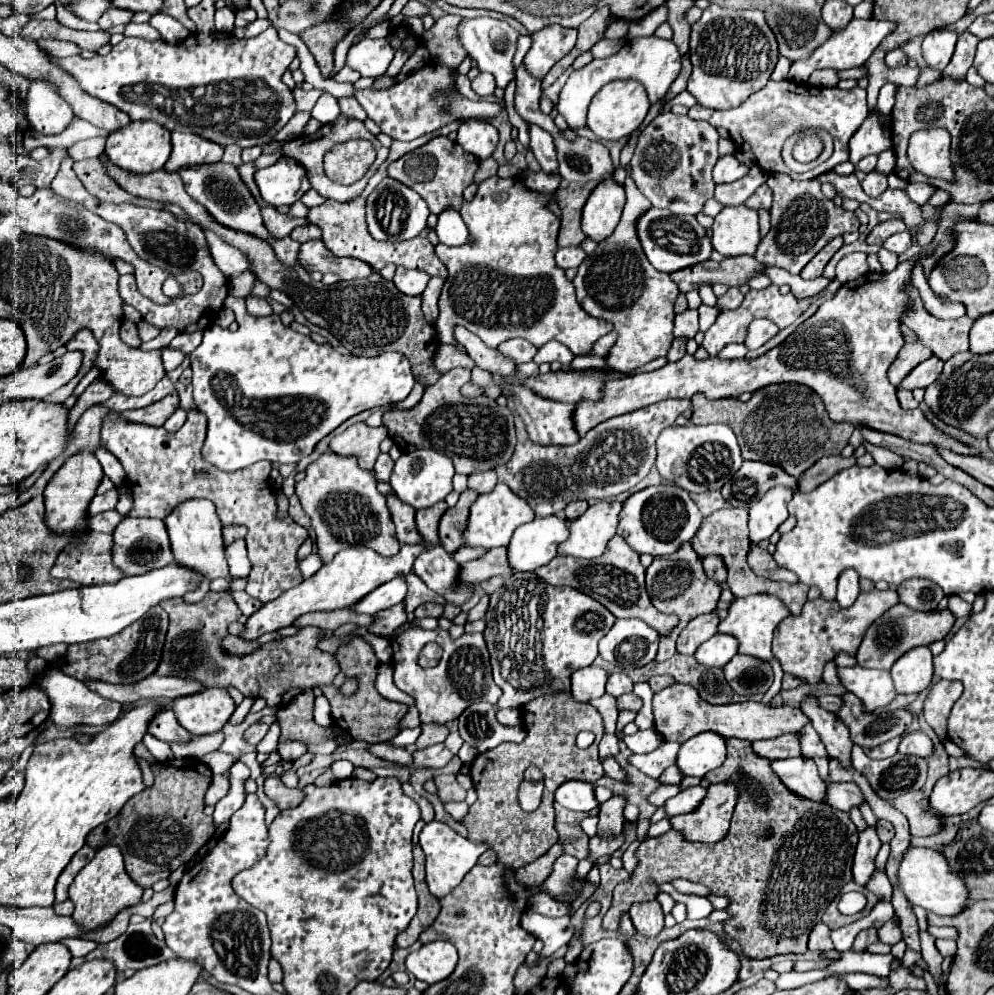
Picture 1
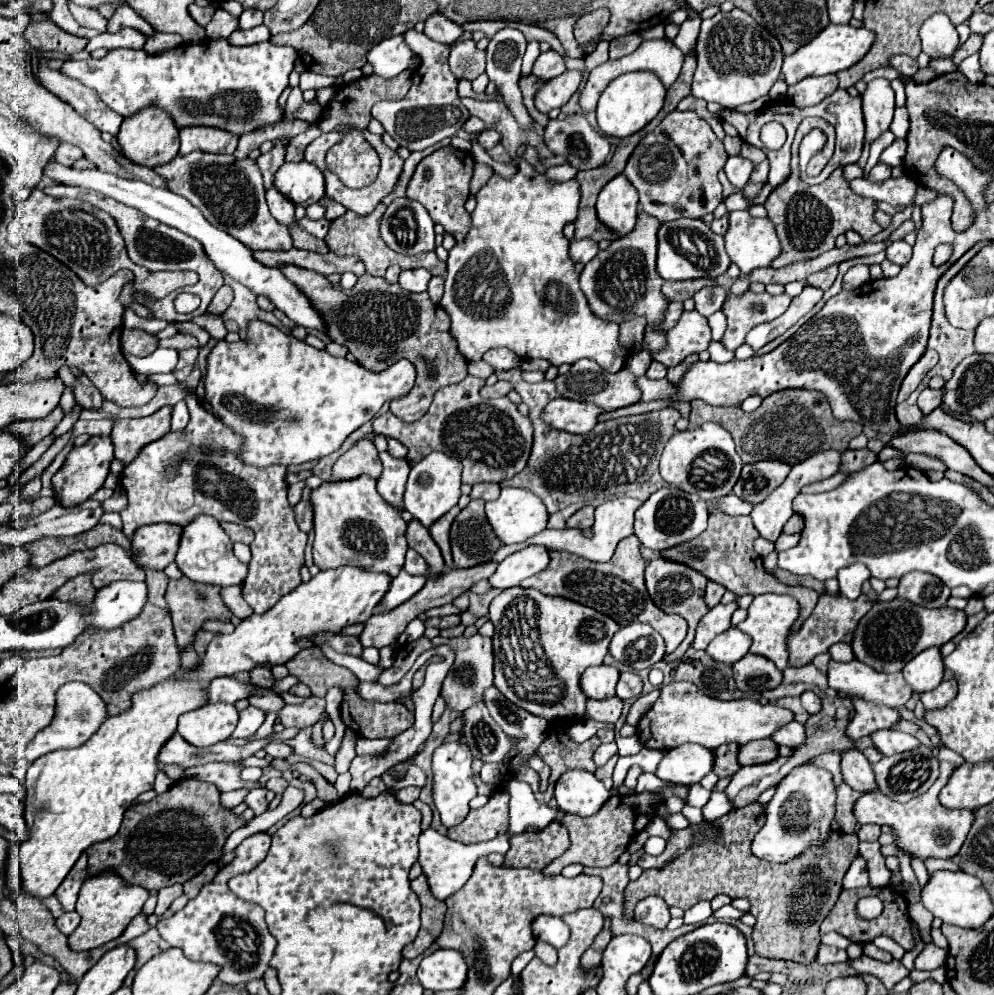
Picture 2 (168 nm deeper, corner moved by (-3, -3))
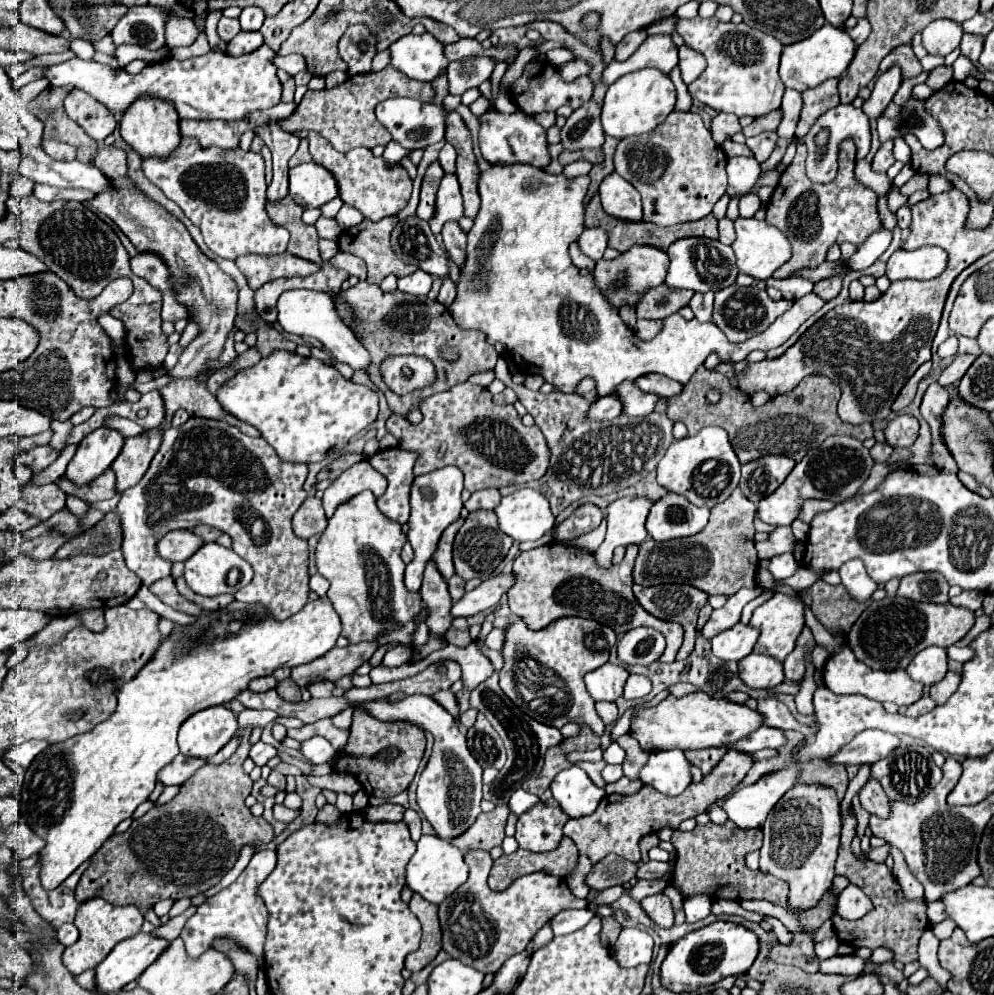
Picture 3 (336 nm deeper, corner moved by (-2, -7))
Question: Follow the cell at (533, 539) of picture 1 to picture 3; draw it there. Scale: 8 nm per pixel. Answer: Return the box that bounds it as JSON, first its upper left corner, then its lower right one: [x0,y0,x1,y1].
[451,574,515,618]

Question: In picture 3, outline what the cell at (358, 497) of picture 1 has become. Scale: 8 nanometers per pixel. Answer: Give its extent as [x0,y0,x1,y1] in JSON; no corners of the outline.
[315,492,421,646]

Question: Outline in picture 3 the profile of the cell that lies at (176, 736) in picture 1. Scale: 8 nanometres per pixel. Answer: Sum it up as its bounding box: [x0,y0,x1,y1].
[157,754,205,786]

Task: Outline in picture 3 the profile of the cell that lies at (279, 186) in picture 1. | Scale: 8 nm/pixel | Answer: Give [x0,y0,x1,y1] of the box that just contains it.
[289,162,339,208]

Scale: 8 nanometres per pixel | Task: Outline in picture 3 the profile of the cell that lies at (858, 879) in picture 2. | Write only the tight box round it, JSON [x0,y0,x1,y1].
[835,884,873,920]

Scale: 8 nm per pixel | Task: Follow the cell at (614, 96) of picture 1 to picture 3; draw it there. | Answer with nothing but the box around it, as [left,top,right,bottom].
[601,68,677,140]

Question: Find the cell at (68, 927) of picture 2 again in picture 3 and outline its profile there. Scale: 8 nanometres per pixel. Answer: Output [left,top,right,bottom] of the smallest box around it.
[57,924,79,946]

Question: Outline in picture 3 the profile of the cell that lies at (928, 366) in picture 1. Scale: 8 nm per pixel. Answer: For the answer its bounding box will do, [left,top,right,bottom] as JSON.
[939,354,975,388]

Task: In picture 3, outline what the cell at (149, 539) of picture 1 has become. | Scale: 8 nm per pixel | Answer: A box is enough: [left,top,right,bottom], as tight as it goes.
[157,530,205,562]

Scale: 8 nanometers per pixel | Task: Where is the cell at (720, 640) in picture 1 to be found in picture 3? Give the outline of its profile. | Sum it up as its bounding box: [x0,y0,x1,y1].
[711,622,759,662]

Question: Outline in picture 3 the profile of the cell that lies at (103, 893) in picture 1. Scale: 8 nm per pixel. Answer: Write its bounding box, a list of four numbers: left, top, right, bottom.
[63,900,143,976]

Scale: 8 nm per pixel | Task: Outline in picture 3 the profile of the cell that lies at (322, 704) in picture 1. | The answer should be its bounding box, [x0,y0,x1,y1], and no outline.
[301,736,335,765]

